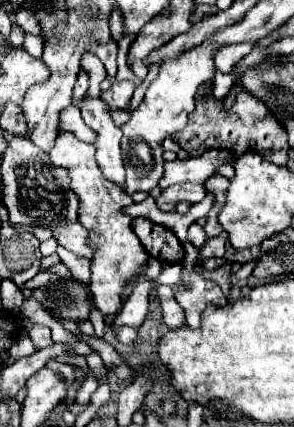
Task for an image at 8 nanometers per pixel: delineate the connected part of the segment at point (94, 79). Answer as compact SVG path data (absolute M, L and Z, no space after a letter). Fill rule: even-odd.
M91 52L85 53L80 60L82 67L89 71L89 88L85 96L99 96L100 83L106 78L106 70L101 60Z

